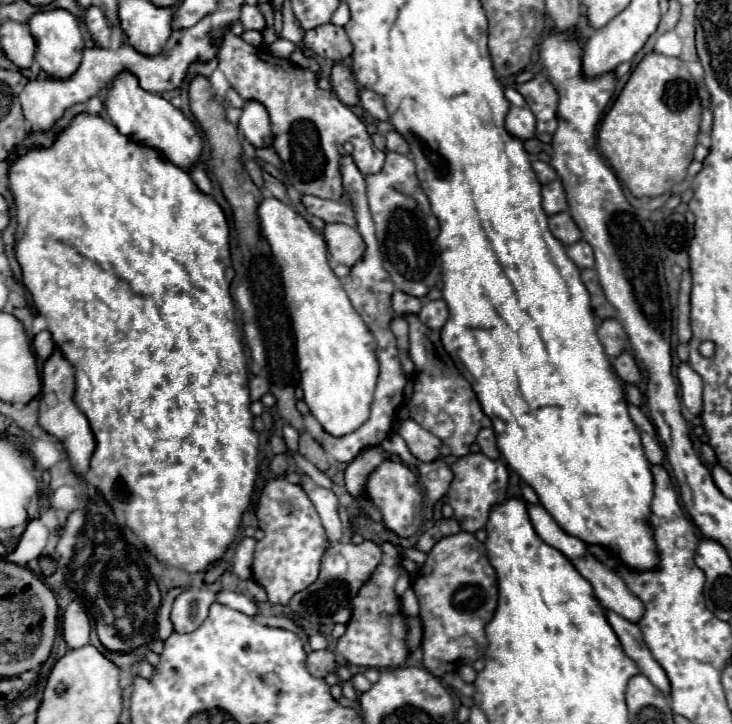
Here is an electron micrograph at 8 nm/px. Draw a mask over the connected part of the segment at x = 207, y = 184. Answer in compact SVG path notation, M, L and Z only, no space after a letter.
M193 167L193 169L189 171L189 175L191 175L191 179L195 181L195 185L197 185L203 193L211 193L211 181L209 181L207 173L205 173L201 167Z

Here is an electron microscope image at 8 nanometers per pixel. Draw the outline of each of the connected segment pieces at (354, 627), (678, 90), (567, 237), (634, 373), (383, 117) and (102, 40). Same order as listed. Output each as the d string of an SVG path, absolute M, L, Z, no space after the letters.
M379 565L369 583L363 585L359 595L353 599L351 621L345 635L337 641L337 651L347 659L347 663L357 667L399 667L405 663L409 655L405 647L407 627L403 613L399 611L399 599L393 593L399 573L397 567Z
M647 53L631 73L609 113L603 117L599 125L599 149L633 197L659 197L685 179L687 167L693 161L699 123L701 105L697 99L697 85L683 61L659 53Z
M567 211L555 213L549 217L549 227L553 231L553 235L563 243L563 245L571 245L575 241L581 239L581 233L575 225L575 221L571 219L571 215Z
M623 351L619 357L613 359L613 369L625 383L639 383L641 381L641 371L633 359L631 353Z
M361 91L359 93L359 105L369 111L375 119L379 121L387 121L387 111L383 107L383 101L379 99L379 95L375 95L373 91Z
M89 7L85 13L85 25L87 31L91 33L93 41L99 47L109 47L109 37L111 37L111 27L107 27L107 19L99 7Z

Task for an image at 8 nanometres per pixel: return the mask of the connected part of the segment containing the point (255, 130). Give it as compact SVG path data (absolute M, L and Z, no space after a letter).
M247 101L243 107L243 115L239 119L239 129L243 131L245 139L255 147L269 147L271 145L271 123L269 113L259 101Z

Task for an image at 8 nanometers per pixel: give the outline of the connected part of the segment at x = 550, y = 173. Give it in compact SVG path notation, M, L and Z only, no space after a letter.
M533 161L533 171L537 173L537 179L539 179L543 185L545 185L545 183L551 183L551 181L557 179L553 167L547 165L547 163L543 163L543 161Z

